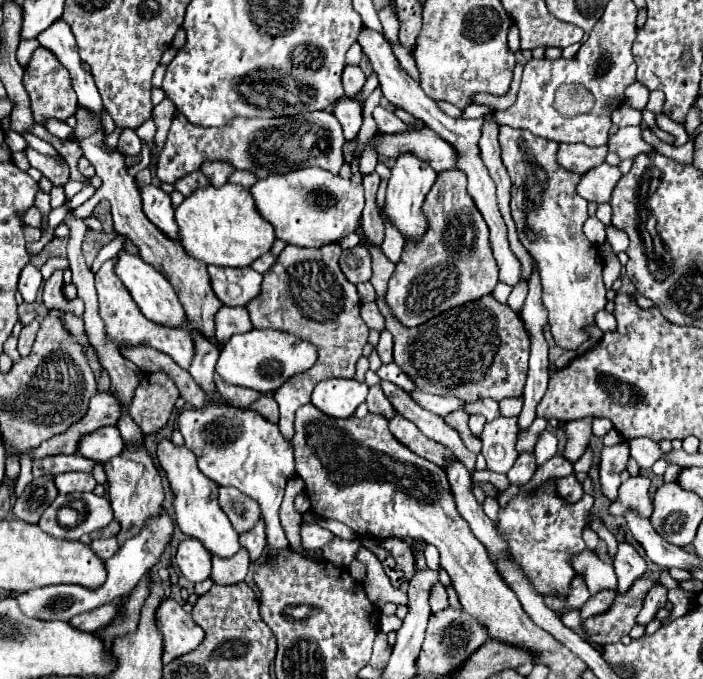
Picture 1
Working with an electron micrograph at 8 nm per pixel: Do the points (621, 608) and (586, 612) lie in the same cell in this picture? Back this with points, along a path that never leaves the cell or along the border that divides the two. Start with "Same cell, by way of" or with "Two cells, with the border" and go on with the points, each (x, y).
Two cells, with the border (582, 620), (596, 616), (596, 614), (603, 614), (614, 602), (617, 592)

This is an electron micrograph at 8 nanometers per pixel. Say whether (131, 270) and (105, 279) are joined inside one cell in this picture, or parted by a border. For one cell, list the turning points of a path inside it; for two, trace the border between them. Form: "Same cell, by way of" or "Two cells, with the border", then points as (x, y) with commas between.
Two cells, with the border (115, 261), (117, 277), (124, 283), (125, 289), (128, 289), (142, 314), (152, 321)

